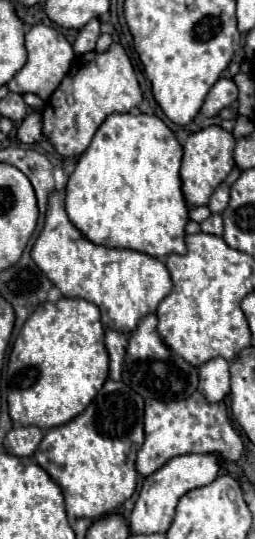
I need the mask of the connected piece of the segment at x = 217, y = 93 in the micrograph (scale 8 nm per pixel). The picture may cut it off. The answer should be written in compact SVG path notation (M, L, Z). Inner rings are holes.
M219 79L211 91L207 93L207 99L201 107L201 113L205 117L215 117L223 107L229 107L237 99L237 87L233 79Z

